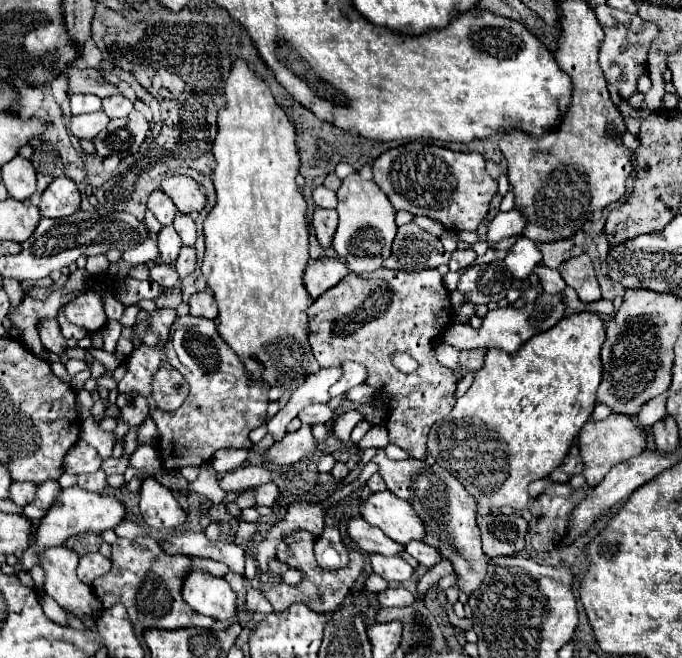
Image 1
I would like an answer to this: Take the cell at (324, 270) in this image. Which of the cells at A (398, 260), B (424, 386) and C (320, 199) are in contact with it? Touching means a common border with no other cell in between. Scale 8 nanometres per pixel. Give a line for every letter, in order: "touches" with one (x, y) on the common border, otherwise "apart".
A: apart
B: touches (331, 287)
C: apart

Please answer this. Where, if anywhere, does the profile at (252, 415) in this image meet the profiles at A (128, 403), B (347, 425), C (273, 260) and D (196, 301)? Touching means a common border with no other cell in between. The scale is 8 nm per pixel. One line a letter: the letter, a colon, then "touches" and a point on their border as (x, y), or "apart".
A: touches (142, 396)
B: apart
C: touches (238, 356)
D: touches (202, 316)

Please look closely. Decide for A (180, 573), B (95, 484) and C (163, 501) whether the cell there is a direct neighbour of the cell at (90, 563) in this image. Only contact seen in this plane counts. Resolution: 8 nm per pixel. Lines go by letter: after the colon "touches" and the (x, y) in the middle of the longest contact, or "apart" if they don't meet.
A: touches (106, 573)
B: apart
C: apart

